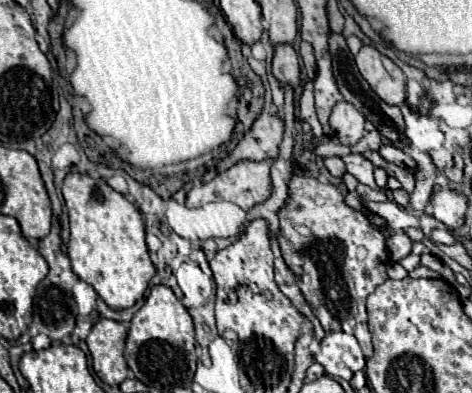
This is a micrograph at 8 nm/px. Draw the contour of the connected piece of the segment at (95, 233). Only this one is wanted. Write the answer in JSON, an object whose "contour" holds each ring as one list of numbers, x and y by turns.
{"contour":[[68,174,62,184,62,194,70,216,68,256,74,274,88,282,110,308,122,310,134,306,156,274,144,242,142,214,104,180,94,180,86,174]]}

